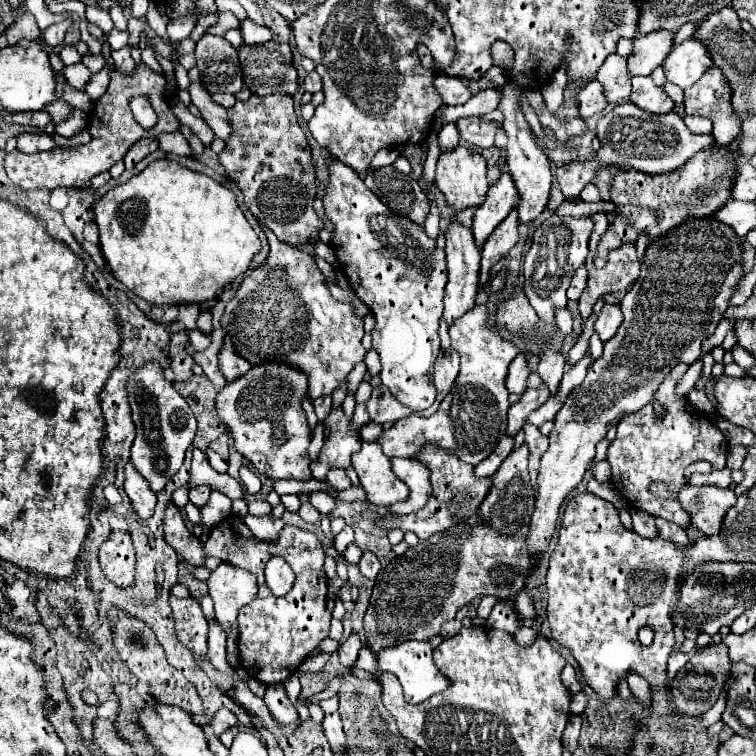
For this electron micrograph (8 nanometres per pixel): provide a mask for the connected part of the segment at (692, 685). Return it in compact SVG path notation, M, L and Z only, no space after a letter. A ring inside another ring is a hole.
M718 642L718 644L710 644L698 650L696 656L692 656L686 662L686 666L678 670L678 674L674 676L670 684L674 706L686 716L702 716L706 710L710 710L716 704L728 676L730 676L730 658L726 652L726 644Z

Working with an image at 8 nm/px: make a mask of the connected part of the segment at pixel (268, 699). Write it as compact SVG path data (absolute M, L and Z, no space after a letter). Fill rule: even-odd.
M283 684L268 686L263 699L277 722L290 724L298 719L298 713L288 699Z

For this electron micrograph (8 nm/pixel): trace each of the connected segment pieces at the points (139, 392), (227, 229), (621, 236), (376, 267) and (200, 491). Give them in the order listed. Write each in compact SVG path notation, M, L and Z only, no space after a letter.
M144 364L128 380L128 398L132 406L132 420L136 424L136 440L132 444L132 464L148 480L150 490L158 494L170 478L180 470L184 452L192 444L196 434L196 418L188 402L172 388L162 376L158 364Z
M156 160L128 182L108 190L94 208L100 228L100 248L114 278L150 304L204 302L216 298L218 290L244 274L260 252L258 234L236 204L232 190L206 174L192 172L172 160Z
M714 144L706 152L698 152L698 156L692 156L690 162L682 164L682 168L676 168L672 172L664 174L642 174L636 170L618 170L610 184L610 202L616 204L616 220L608 226L604 236L598 242L598 250L594 256L594 266L602 268L608 260L608 252L614 248L620 248L626 242L636 242L640 234L646 234L650 242L670 234L674 228L684 224L692 218L710 218L714 216L726 202L700 202L700 200L730 200L730 180L734 180L734 168L740 156L734 156L734 150L722 148Z
M330 160L330 184L322 198L326 216L334 222L332 250L358 298L376 316L372 348L380 356L382 384L412 410L426 410L434 402L434 360L440 352L438 326L446 286L446 254L426 236L424 226L390 212L374 196L362 178L342 164Z
M196 486L196 488L192 488L190 490L190 502L196 506L196 508L202 508L202 506L206 506L206 502L208 502L208 496L210 496L210 486Z

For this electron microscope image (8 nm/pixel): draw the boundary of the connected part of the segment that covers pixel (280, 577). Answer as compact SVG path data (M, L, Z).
M280 556L268 560L264 568L264 576L266 576L266 586L278 597L285 596L291 590L295 580L291 567Z

